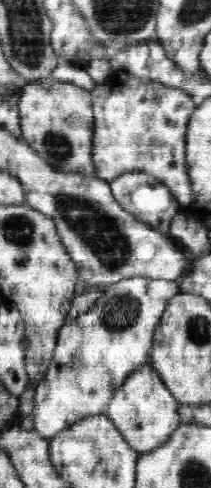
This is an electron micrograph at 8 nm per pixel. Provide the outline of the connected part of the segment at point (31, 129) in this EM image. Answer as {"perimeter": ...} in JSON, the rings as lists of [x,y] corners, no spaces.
{"perimeter":[[[52,76],[36,80],[27,84],[25,92],[19,97],[17,110],[20,113],[21,136],[54,170],[80,173],[86,177],[95,176],[97,169],[93,165],[92,105],[90,87],[84,89]]]}

